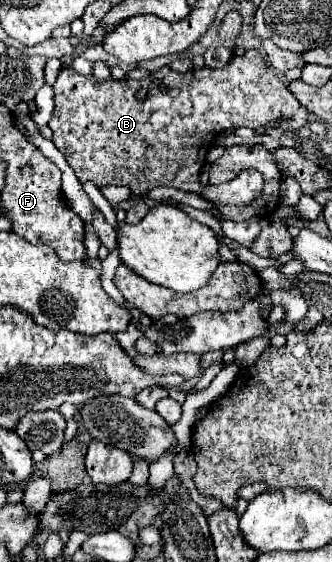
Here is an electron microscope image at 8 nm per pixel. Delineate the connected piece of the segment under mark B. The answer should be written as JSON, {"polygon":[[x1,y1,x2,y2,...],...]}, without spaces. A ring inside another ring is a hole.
{"polygon":[[246,50,242,56,234,56,228,66,214,70,214,68,200,68,190,70,190,82,178,82,168,92,156,88,148,78,142,80,106,80,96,82,94,76,82,76,74,68,62,68,60,76,54,84,54,114,48,126,52,128,54,146,64,154,72,170,76,172,78,180,92,182,100,186,128,186,134,196,144,196,156,186,172,186,184,192,194,192,208,202,218,205,250,204,263,188,263,177,254,169,243,170,231,181,210,186,200,184,200,168,204,166,206,150,212,144,216,134,246,126,246,128,260,128,260,126,278,126,284,132,298,132,308,122,308,110,290,94,286,84,274,74,274,70,266,64,264,56,258,50],[146,88,150,96,144,102,138,102,134,92]]}

